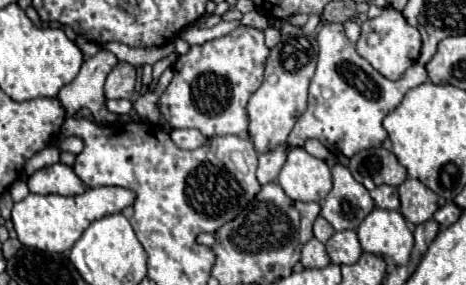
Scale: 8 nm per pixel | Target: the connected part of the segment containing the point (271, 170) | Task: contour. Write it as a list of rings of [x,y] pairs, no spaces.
[[[275,148],[271,152],[259,154],[259,168],[257,168],[257,180],[259,184],[277,182],[277,176],[285,164],[285,150]]]

